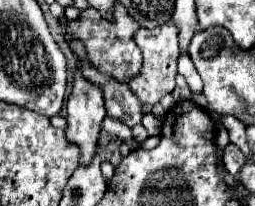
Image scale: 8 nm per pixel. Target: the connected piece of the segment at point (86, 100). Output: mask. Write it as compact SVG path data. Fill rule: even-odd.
M77 67L73 91L67 101L65 137L69 137L69 143L81 147L79 163L89 163L89 159L93 159L103 119L105 119L105 107L103 107L101 87L87 83L81 75L81 67Z

